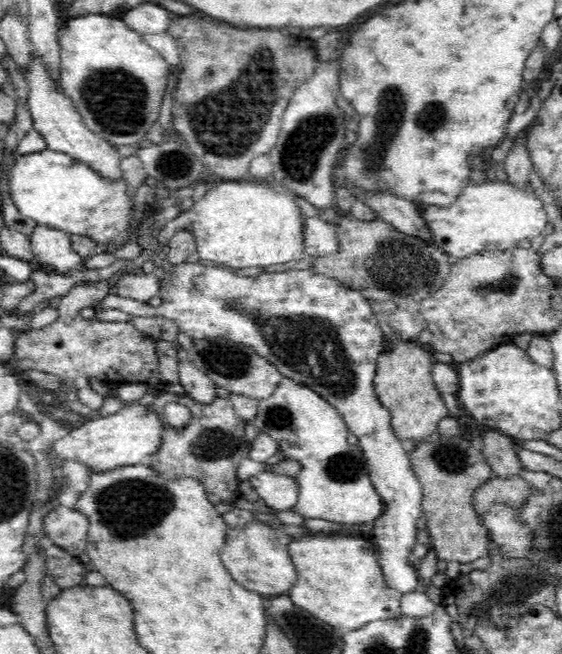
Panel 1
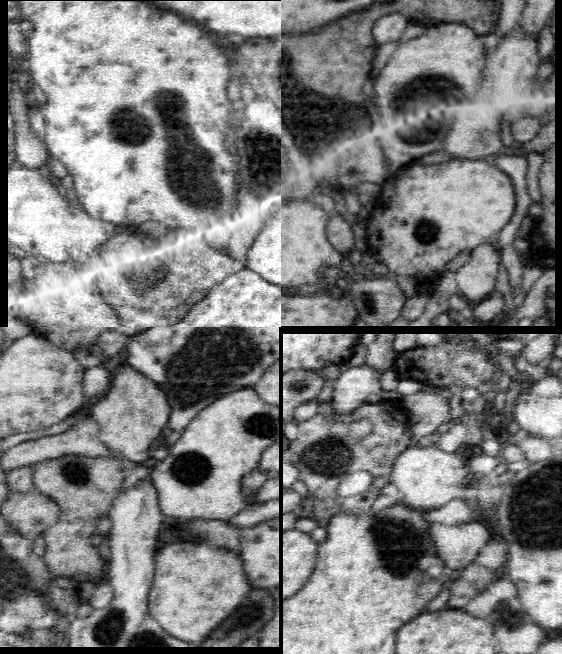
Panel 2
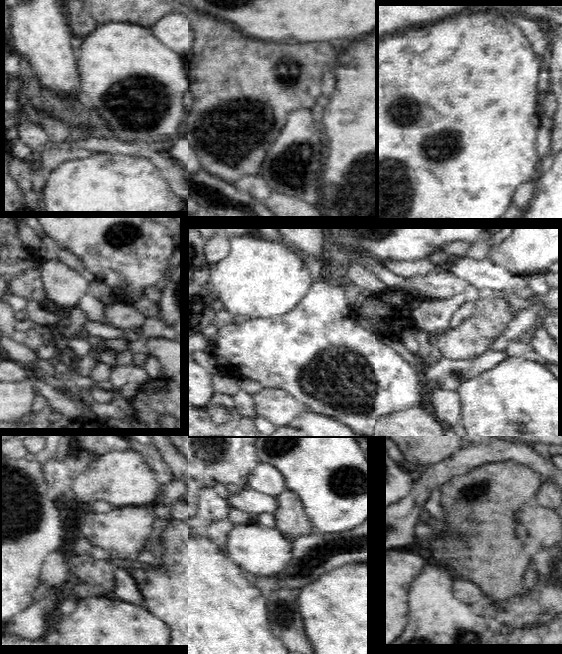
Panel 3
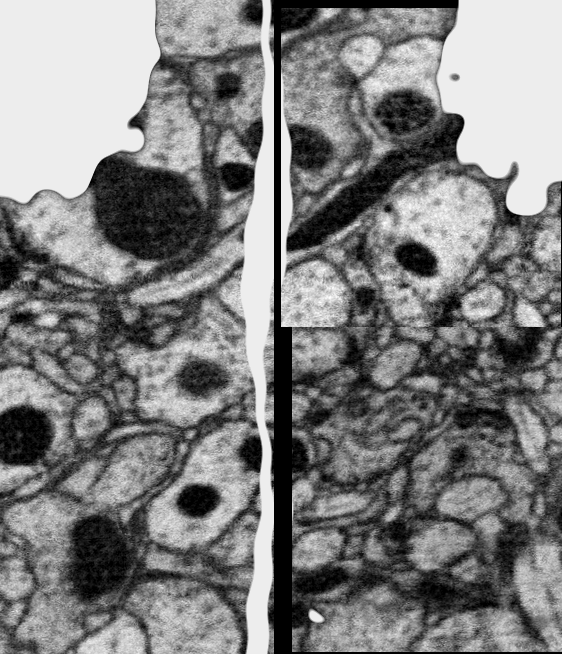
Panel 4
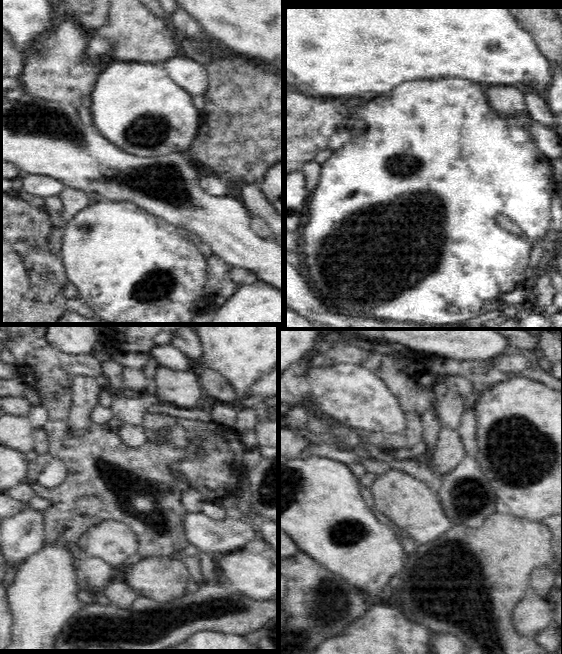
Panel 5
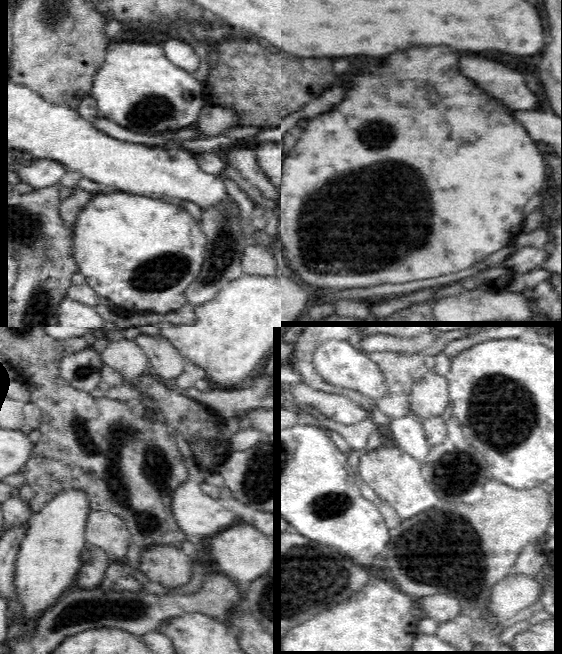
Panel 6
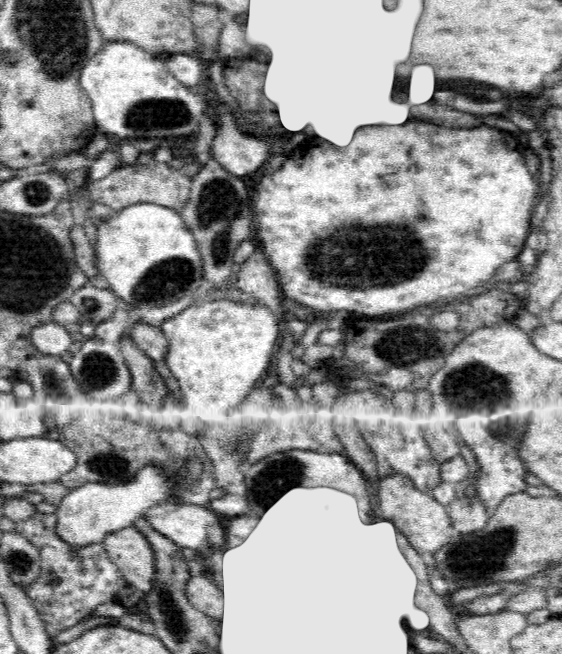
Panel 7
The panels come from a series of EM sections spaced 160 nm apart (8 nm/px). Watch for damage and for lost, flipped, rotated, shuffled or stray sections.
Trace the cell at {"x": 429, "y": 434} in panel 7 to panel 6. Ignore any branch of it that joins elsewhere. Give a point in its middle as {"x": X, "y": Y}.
{"x": 430, "y": 395}

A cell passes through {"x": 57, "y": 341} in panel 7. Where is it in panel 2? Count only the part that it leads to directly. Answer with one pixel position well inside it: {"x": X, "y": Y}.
{"x": 474, "y": 280}

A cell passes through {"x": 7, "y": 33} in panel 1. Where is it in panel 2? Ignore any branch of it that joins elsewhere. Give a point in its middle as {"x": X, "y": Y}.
{"x": 540, "y": 1}

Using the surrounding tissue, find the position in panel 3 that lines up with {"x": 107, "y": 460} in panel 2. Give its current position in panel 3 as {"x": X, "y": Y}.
{"x": 456, "y": 456}

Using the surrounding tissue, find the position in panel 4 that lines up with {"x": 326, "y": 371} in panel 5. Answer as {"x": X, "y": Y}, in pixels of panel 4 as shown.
{"x": 213, "y": 346}

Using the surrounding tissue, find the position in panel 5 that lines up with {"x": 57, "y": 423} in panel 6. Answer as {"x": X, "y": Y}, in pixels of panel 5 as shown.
{"x": 65, "y": 445}

